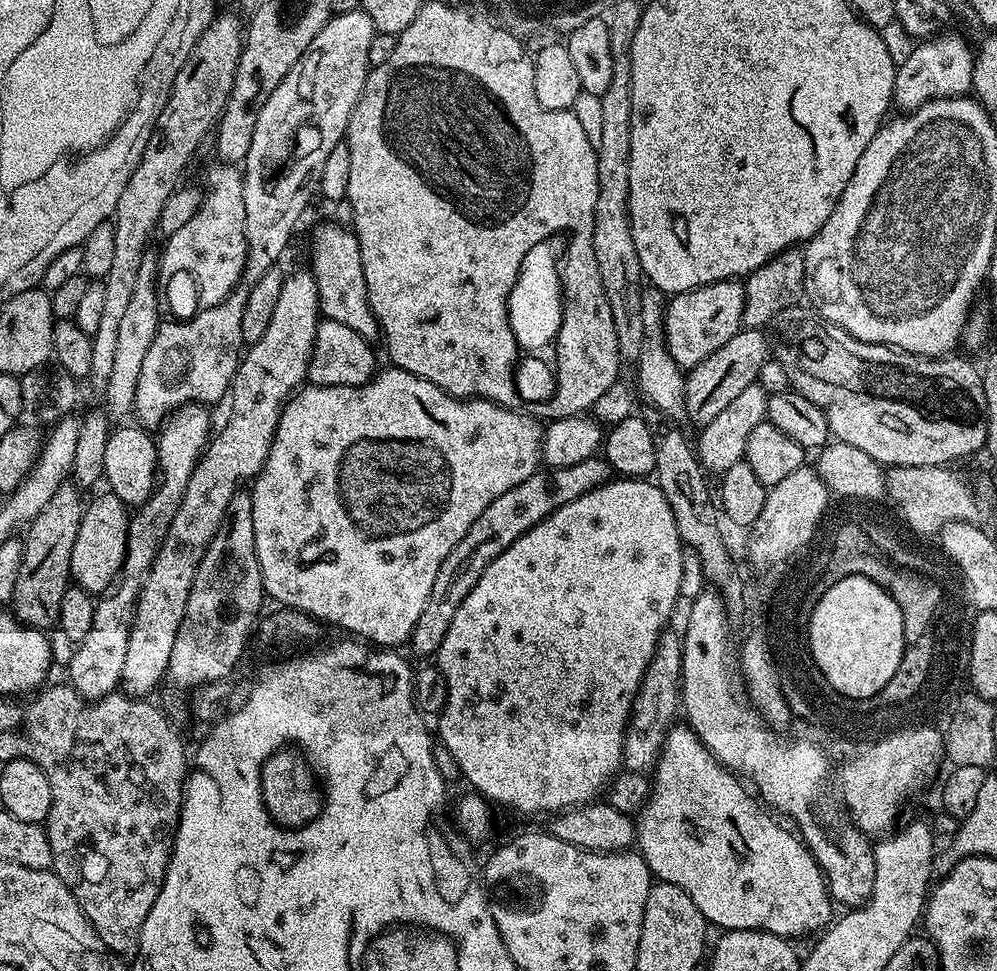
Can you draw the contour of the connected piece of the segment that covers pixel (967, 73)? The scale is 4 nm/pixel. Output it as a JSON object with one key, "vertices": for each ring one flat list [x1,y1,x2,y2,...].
{"vertices":[[933,35,924,38,913,47,910,58,898,65,896,70,896,85,892,91,895,107,900,110,920,108,930,100,939,99,941,96,963,96,972,86,972,65,974,63,973,49,968,49,968,44,960,36]]}

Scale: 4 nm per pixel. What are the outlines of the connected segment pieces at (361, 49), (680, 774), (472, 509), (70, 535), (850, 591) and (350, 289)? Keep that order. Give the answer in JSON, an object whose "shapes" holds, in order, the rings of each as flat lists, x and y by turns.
{"shapes":[[[363,10,347,12,341,16,333,15,324,28,310,42,306,55,292,67,290,74,278,82,278,90,266,98,262,110,258,114,258,122,254,126,254,138,250,138,250,150,242,165,244,181,244,201,246,202,246,262,240,281,221,304,212,308,202,308,196,315,187,320,173,319,172,324,161,323,160,329,154,334,154,342,150,342,150,350,146,350,146,358,142,361,142,374,138,374,138,390,134,394,134,416,139,427,145,430,156,430,164,421,182,407,183,404,199,404,212,406,215,400,229,395,232,379,236,377,236,365,242,359,242,310,246,308,246,298,250,290,262,274,281,262,280,255,288,248,292,235,296,232,296,223,304,216,312,195,317,195,320,187,322,165,325,164,330,150,345,139,350,114,364,93,364,84,368,80,370,42,374,29,370,18]],[[689,726,682,728,669,727,664,733,664,741,659,748,659,755,655,759,654,771,656,773,650,776,650,791,648,792,643,807,640,808,638,815,634,820,634,844,638,849,640,856,646,862,646,866,652,871,653,877,657,881,673,884,682,890,686,890,686,894,690,894,690,898,694,898,694,906,698,906,698,910,702,910,705,921,709,925,717,924,720,930,738,930,757,929,761,932,769,932,775,936,783,936,785,938,793,938,792,936,802,932,816,932,829,927,830,921,833,919,832,908,834,909,834,901,829,893,828,885,824,879,823,872,816,865,816,859,804,847,801,837,795,831,787,832,774,817,771,811,762,807,761,801,757,799,751,791,747,792,742,785,736,781,737,776,733,771,725,768,709,748,705,748,704,743,696,731]],[[388,366,385,372,383,370,377,371,372,379,367,380,365,384,356,386,308,384,301,387,299,391,288,397,284,407,280,409,280,417,276,422,276,433,272,438,272,443,268,446,268,457,264,459,264,464,260,468,258,475,254,477,254,483,250,488,252,494,252,517,254,518,254,546,258,554,258,566,262,570,265,593,269,597,273,596,280,603,280,606,283,606,285,609,302,612,304,615,312,617,318,622,323,622,325,625,327,625,326,623,337,624,338,627,345,628,346,631,353,632,354,635,361,636,364,640,369,640,372,646,383,646,385,649,392,650,400,646,396,644,402,643,403,640,405,643,411,637,418,618,422,618,422,610,426,610,428,599,430,598,430,590,434,590,434,578,438,578,438,570,442,566,442,562,446,562,446,554,450,554,450,550,454,550,454,546,458,546,458,542,462,542,462,538,466,538,466,530,470,530,470,526,474,526,478,514,482,514,482,510,486,510,486,506,490,506,490,502,494,502,494,498,506,494,506,490,518,486,518,482,526,482,526,478,530,478,537,472,538,465,542,460,542,424,540,423,539,419,523,412,517,412,513,407,496,404,492,400,481,400,479,398,463,400,459,396,452,396,449,392,443,392,434,382,430,382,421,376,410,374,406,370,395,366]],[[61,482,46,506,42,506,39,514,27,525,28,536,23,537,24,553,10,608,16,619,29,628,55,629,60,619,62,598,70,587,70,550,74,548,74,538,78,536,78,526,86,507,85,501,80,501,79,491,81,489,75,483]],[[842,576,835,582,829,583,820,593,808,645,812,649,814,662,834,690,848,695,850,699,869,699,890,682,890,678,894,677,894,672,898,669,905,645,902,614,894,598,890,598,890,594,870,578]],[[320,224,313,230,310,273,316,283,323,319,342,322,342,326,350,326,350,330,357,332,363,340,372,342,375,336,377,339,381,335,380,324,368,301,360,244,356,240,355,231,345,228,339,228,336,224]]]}

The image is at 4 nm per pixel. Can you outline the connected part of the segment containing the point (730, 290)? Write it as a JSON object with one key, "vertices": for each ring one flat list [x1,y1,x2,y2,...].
{"vertices":[[739,279,719,280,689,292,675,293,667,301,664,313,664,339,668,353,681,369,691,370,718,346,726,346,738,334,744,322,744,286]]}

